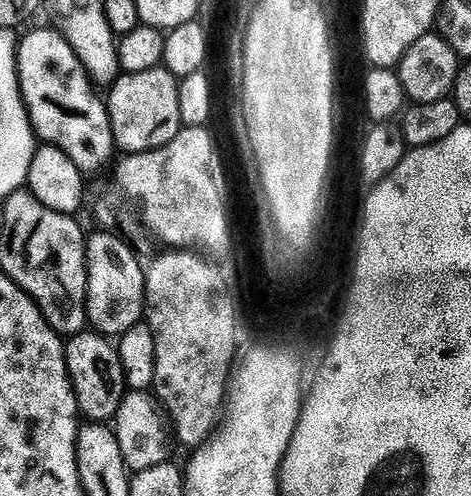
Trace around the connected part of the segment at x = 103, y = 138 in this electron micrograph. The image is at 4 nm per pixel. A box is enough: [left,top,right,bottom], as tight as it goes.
[17,29,114,168]

